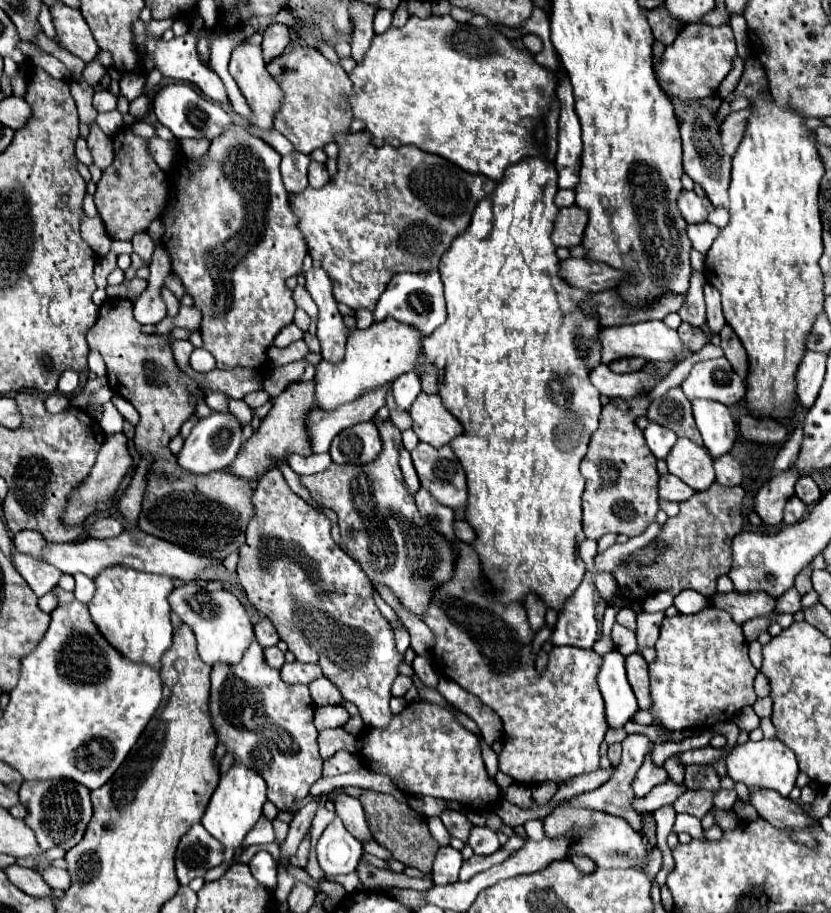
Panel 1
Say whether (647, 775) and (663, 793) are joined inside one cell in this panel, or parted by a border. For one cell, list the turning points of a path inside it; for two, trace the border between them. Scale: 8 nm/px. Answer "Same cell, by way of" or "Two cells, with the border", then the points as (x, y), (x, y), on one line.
Two cells, with the border (635, 797), (643, 798), (654, 786), (663, 784), (669, 779)

